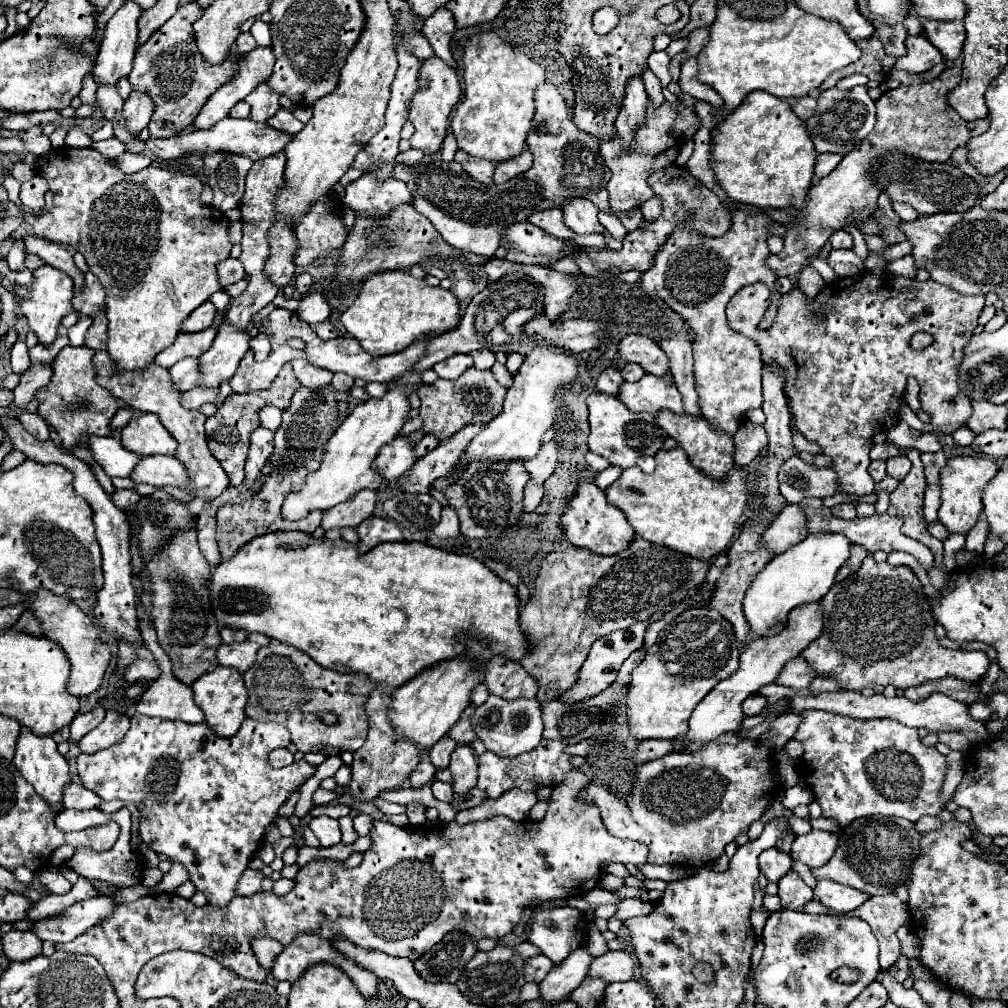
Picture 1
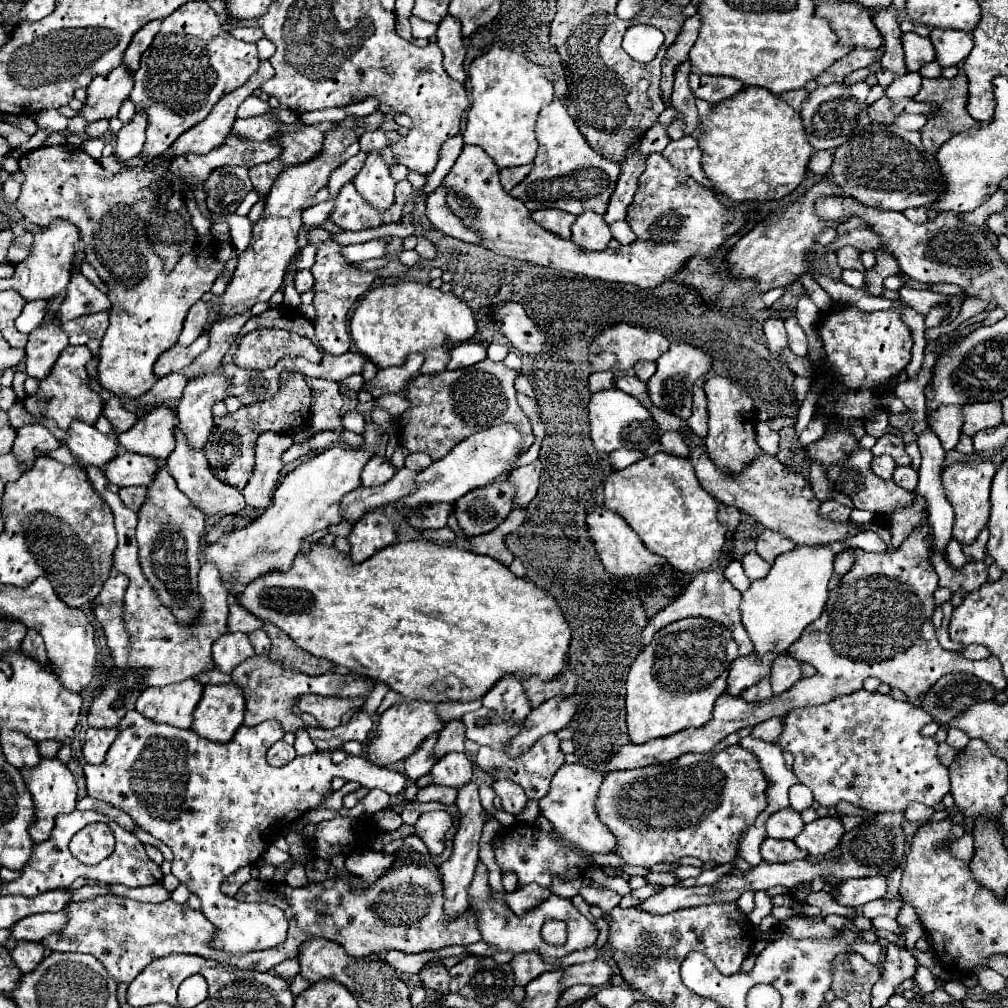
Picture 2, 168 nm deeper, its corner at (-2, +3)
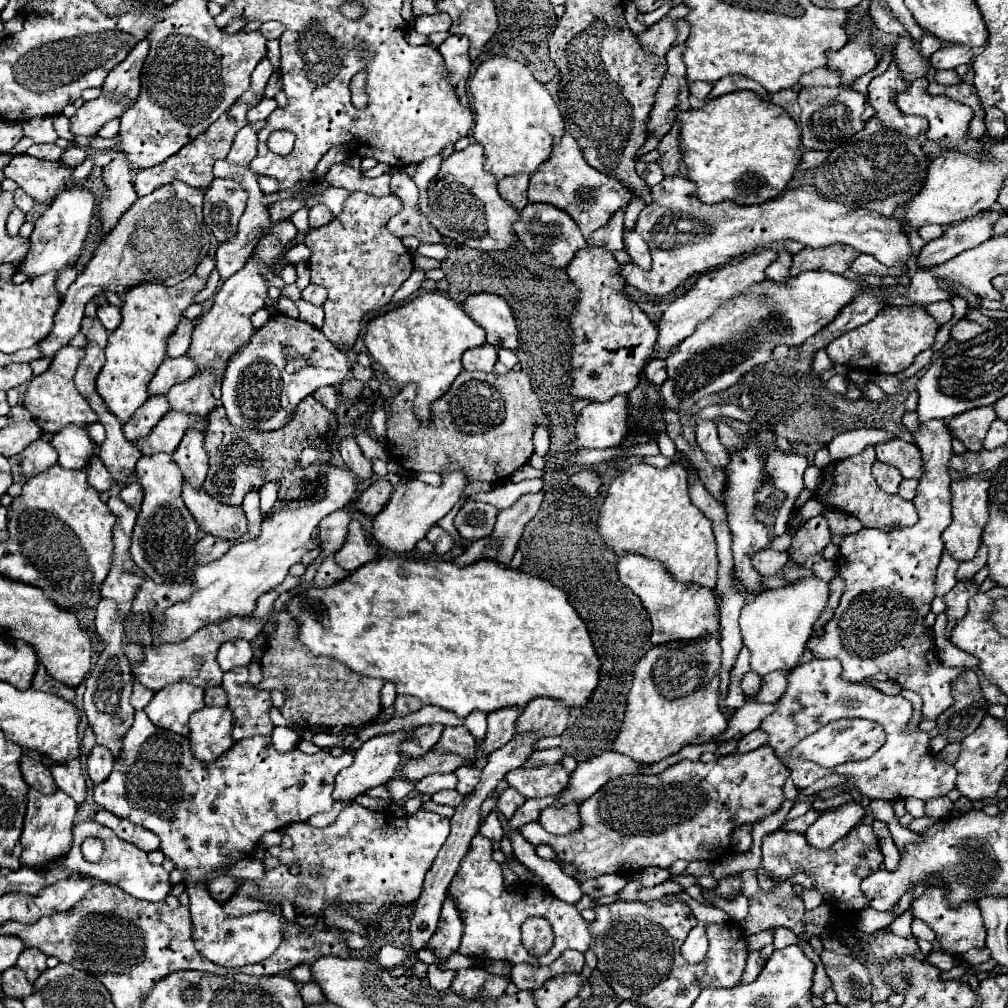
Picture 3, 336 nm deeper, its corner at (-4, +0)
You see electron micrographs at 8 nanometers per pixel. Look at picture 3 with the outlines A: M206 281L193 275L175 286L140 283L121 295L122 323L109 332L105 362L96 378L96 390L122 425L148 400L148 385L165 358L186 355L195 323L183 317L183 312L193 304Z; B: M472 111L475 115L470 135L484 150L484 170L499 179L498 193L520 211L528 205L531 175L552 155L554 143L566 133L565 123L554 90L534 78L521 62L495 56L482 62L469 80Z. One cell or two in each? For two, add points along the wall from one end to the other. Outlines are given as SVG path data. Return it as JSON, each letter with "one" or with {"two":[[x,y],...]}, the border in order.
{"A":{"two":[[182,316],[166,339],[165,352],[167,356]]},"B":{"two":[[530,175],[518,173],[505,175],[499,179]]}}

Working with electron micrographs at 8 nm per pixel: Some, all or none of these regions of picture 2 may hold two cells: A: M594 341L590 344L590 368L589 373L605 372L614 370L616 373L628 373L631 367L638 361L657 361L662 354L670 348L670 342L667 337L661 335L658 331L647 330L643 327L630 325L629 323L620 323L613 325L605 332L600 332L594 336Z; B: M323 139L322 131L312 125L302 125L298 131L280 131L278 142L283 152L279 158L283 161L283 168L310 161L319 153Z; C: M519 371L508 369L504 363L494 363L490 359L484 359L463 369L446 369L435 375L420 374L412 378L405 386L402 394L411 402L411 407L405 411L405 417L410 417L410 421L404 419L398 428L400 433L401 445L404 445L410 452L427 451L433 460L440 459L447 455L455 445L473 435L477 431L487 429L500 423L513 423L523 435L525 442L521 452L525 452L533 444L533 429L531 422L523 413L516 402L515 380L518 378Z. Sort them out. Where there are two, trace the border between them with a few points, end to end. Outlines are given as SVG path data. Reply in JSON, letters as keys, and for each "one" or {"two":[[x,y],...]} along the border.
{"A":"one","B":"one","C":"one"}

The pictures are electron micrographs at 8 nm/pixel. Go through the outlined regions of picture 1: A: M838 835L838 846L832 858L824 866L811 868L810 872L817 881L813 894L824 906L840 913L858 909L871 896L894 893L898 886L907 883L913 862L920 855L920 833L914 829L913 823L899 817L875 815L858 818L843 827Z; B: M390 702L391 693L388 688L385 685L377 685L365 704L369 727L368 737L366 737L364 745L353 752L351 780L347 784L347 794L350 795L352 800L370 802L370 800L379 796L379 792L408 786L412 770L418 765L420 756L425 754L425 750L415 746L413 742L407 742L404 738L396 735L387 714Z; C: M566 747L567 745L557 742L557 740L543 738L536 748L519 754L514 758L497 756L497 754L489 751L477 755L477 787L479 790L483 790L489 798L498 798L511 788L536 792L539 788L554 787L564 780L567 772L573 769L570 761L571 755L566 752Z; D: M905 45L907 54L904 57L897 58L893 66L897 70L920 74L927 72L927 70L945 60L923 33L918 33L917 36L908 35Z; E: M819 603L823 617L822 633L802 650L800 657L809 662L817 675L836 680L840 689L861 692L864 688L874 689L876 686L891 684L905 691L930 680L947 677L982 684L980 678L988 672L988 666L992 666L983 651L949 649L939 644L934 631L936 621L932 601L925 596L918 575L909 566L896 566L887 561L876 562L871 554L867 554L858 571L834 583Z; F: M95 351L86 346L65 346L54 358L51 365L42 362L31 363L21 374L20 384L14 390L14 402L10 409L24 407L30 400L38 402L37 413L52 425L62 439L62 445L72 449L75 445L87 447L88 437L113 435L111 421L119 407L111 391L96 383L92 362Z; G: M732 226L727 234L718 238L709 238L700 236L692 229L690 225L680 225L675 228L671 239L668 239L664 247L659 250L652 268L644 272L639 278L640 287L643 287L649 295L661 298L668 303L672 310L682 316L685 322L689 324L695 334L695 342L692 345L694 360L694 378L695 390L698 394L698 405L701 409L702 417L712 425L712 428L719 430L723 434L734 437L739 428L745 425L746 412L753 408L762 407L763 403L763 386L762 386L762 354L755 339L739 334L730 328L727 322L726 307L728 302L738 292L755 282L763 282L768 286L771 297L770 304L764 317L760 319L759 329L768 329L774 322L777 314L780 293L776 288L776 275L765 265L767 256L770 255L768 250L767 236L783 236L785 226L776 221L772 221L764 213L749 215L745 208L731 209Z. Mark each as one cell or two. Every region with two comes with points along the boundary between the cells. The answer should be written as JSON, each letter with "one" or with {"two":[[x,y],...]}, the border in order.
{"A":{"two":[[816,880],[824,878],[837,883],[843,883],[860,889],[870,896]]},"B":"one","C":"one","D":"one","E":"one","F":{"two":[[51,365],[52,374],[49,382],[35,394],[35,398]]},"G":"one"}

